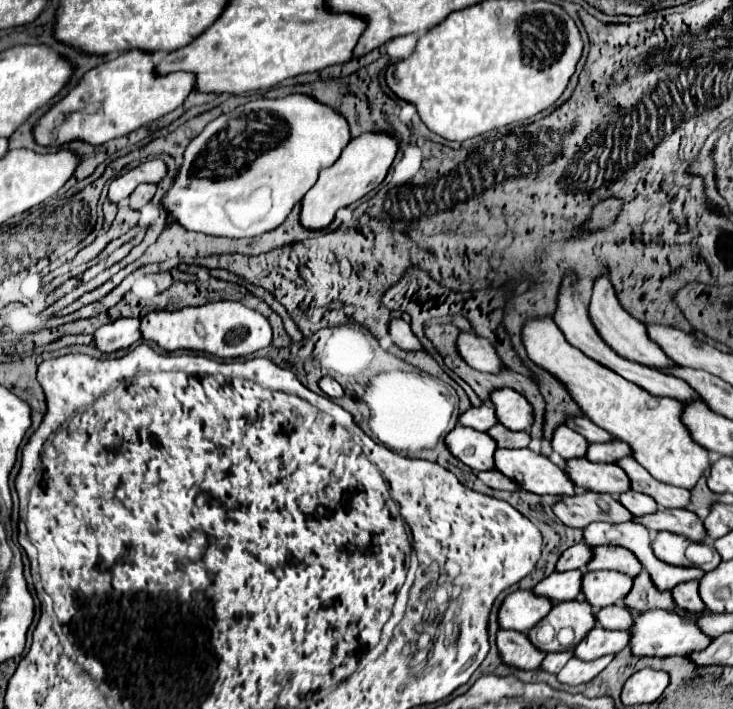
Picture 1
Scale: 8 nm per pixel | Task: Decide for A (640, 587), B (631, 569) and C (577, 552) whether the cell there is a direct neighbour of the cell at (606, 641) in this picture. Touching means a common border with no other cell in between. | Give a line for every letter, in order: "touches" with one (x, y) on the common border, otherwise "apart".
A: apart
B: apart
C: apart

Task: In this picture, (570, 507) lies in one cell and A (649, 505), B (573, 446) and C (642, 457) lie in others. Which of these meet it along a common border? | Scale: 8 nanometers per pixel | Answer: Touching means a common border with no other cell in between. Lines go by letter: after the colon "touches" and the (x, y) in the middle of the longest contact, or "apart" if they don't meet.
A: touches (624, 507)
B: apart
C: apart

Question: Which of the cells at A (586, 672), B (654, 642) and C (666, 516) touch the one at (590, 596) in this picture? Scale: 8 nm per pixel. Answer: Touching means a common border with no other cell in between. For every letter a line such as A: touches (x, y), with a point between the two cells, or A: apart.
A: apart
B: apart
C: apart

